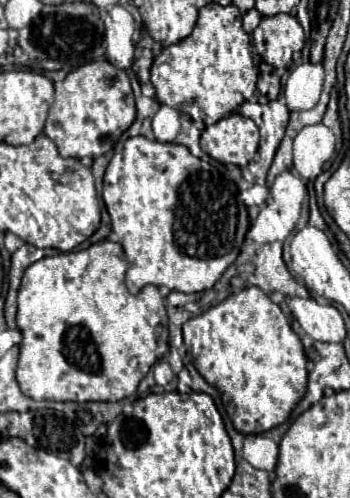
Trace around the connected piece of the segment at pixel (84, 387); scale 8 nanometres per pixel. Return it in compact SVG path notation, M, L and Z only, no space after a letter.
M103 239L81 251L43 257L25 271L17 299L17 325L23 335L17 381L27 397L35 401L121 401L137 391L139 381L169 347L167 313L157 287L148 285L137 295L127 291L125 269L121 245Z

